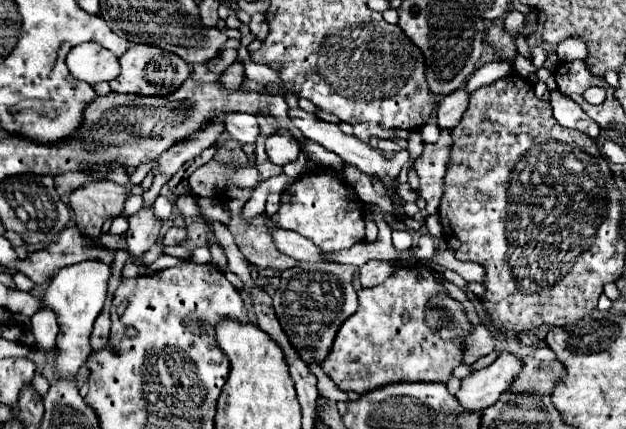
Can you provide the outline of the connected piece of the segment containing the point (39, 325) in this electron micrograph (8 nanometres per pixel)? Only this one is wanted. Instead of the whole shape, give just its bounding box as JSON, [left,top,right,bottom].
[31,305,59,351]

